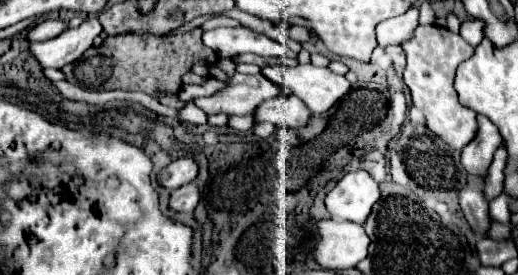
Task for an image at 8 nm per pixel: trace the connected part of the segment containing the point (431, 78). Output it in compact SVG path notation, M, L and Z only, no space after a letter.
M435 24L417 26L413 38L403 44L407 54L407 66L403 72L405 84L411 90L413 106L421 108L427 118L427 128L441 136L451 148L461 150L469 138L477 132L475 112L467 106L461 106L457 92L453 90L453 74L457 64L467 60L473 54L473 46L469 46L459 34L451 32L449 28L441 28Z

